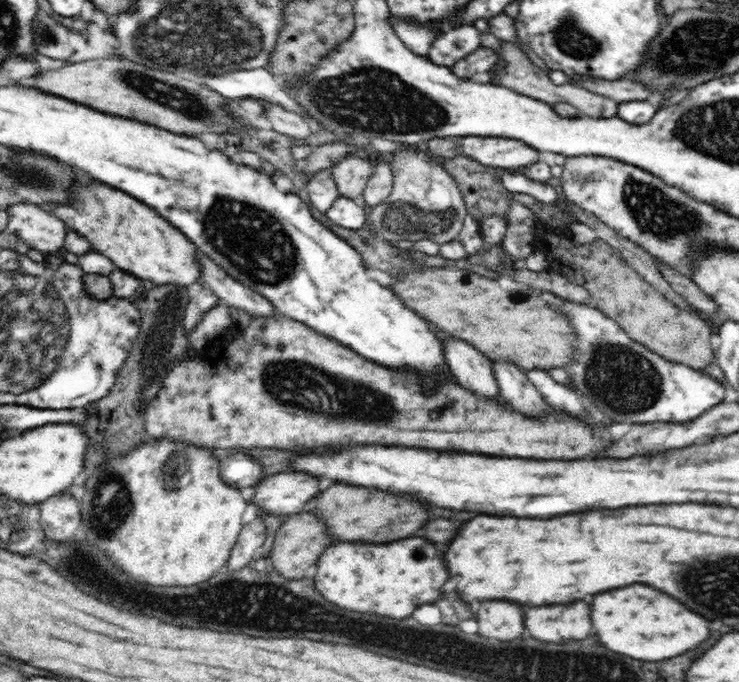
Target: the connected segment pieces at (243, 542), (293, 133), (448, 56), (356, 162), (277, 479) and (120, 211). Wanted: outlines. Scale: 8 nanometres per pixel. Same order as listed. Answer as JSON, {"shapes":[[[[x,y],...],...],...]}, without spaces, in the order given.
{"shapes":[[[[260,517],[243,525],[237,541],[233,544],[230,551],[230,556],[227,560],[228,570],[230,572],[244,570],[250,564],[250,560],[254,558],[256,548],[264,544],[265,538],[266,526]]],[[[261,100],[261,102],[265,106],[266,118],[273,124],[273,130],[276,130],[276,132],[296,139],[313,136],[314,130],[311,129],[308,120],[298,115],[298,113],[290,112],[267,101]]],[[[474,24],[446,29],[434,39],[427,56],[437,65],[451,67],[481,46],[480,37]]],[[[362,156],[344,157],[330,169],[339,196],[360,200],[368,178],[372,176],[375,163],[371,158]]],[[[274,474],[274,476],[262,479],[260,484],[255,485],[256,491],[249,500],[254,500],[262,510],[269,514],[294,514],[300,512],[306,502],[310,502],[320,490],[318,490],[318,478],[312,478],[308,474]]],[[[96,182],[96,186],[76,186],[72,192],[68,193],[72,198],[72,204],[58,204],[56,216],[66,222],[72,230],[76,230],[80,236],[88,238],[94,250],[108,256],[114,262],[116,269],[126,270],[126,273],[135,276],[138,280],[150,280],[155,285],[175,284],[187,288],[200,281],[202,265],[198,261],[197,246],[152,207],[120,189],[100,182]]]]}

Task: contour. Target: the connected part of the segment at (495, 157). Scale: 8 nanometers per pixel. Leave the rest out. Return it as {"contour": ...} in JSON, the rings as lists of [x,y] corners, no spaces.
{"contour":[[[464,136],[458,139],[461,154],[494,170],[518,170],[538,161],[538,150],[512,138]]]}

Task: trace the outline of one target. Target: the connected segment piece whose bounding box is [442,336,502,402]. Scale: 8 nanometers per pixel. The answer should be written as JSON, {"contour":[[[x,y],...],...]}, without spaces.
{"contour":[[[454,336],[442,341],[442,349],[451,374],[466,390],[476,396],[502,402],[500,387],[492,369],[493,361],[484,353]]]}

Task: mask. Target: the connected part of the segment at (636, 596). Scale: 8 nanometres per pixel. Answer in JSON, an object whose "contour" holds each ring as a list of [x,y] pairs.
{"contour":[[[632,584],[592,598],[592,624],[602,644],[636,660],[664,660],[696,648],[708,638],[708,620],[646,584]]]}

